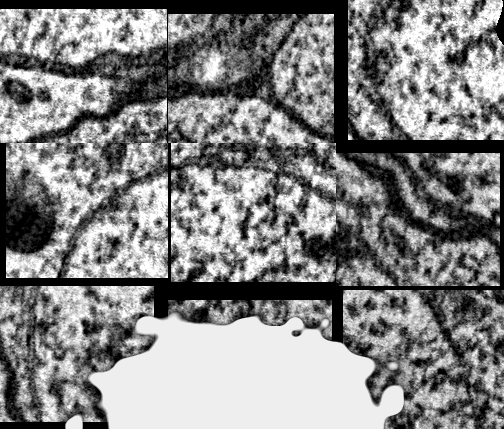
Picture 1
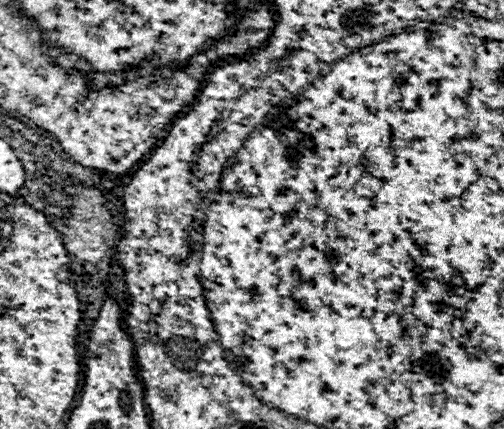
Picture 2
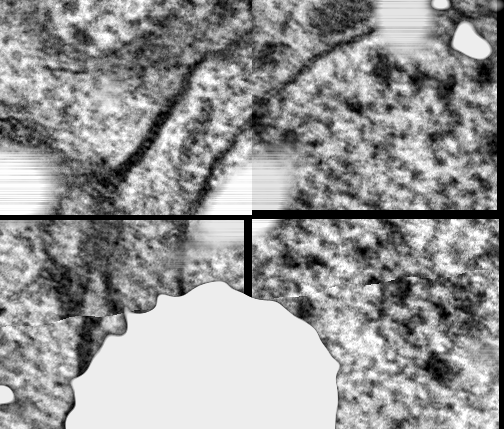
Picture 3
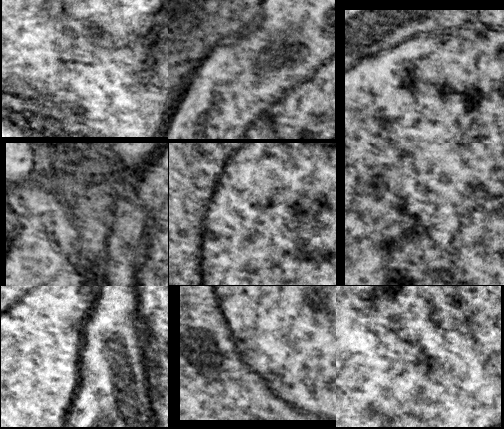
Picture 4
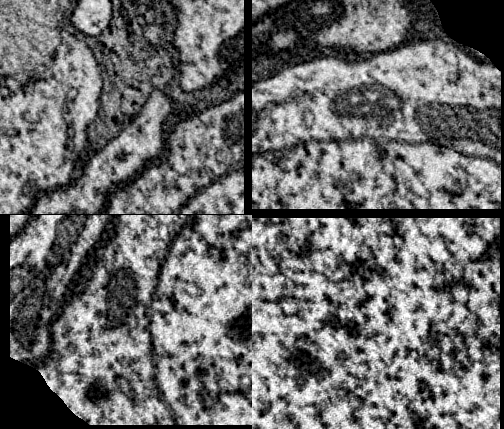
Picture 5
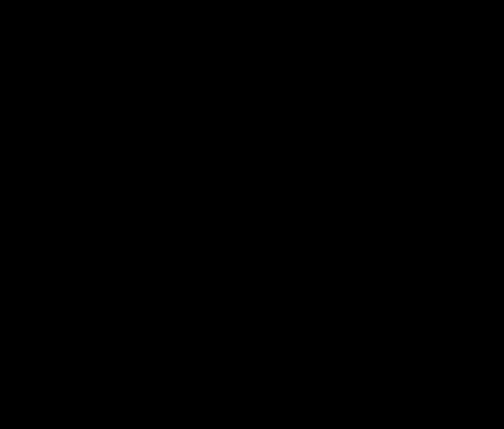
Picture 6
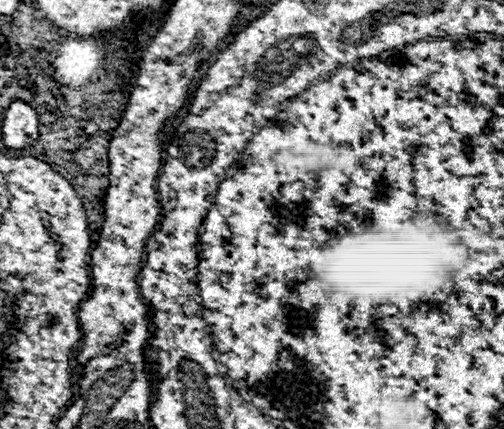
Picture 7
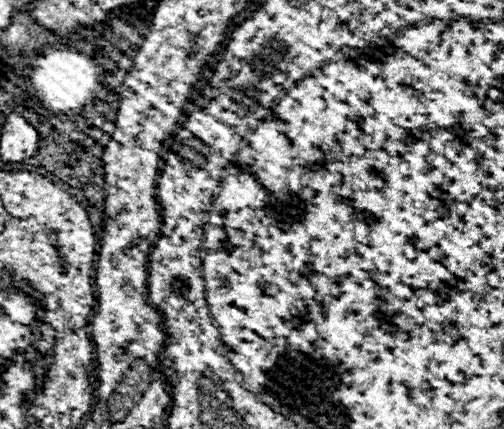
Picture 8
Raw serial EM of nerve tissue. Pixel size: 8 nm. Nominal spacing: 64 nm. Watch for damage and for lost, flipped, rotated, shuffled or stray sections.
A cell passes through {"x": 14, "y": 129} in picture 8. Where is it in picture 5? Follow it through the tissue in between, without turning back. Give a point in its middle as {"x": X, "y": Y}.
{"x": 94, "y": 14}

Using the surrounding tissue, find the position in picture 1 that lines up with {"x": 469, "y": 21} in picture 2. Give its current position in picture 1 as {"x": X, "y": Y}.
{"x": 473, "y": 415}

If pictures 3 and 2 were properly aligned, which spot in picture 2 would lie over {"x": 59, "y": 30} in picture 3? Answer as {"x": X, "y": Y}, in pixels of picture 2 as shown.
{"x": 71, "y": 29}

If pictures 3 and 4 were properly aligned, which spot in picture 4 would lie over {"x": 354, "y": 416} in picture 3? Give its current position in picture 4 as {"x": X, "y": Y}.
{"x": 345, "y": 411}

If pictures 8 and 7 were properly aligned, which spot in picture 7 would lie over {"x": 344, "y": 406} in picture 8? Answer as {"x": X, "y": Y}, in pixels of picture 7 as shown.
{"x": 329, "y": 412}

